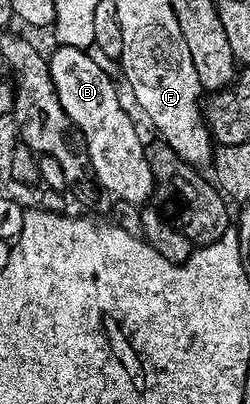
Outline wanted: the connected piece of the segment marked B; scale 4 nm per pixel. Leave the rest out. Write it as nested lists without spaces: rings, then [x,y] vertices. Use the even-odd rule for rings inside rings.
[[[58,45],[53,49],[53,56],[50,54],[47,59],[49,76],[67,117],[71,117],[87,141],[87,153],[101,190],[113,199],[148,204],[155,192],[155,184],[151,165],[147,165],[146,144],[141,143],[141,135],[132,117],[121,104],[121,95],[116,87],[118,84],[95,65],[86,50]]]

